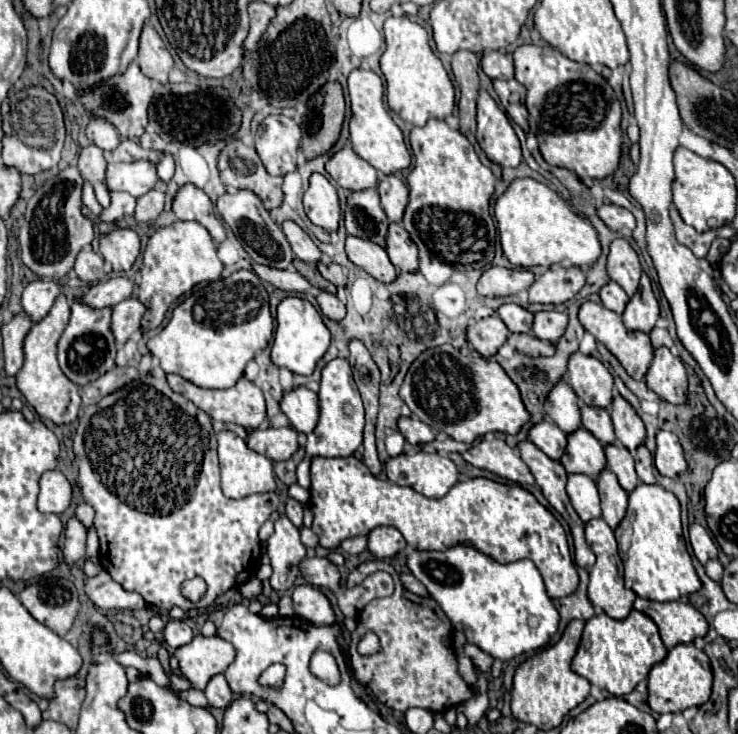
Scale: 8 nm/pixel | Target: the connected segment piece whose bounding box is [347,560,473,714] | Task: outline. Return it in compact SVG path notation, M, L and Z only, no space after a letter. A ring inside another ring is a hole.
M371 560L357 566L349 578L347 586L361 584L373 570L385 570L395 580L395 592L385 598L371 600L363 612L359 612L359 626L351 634L351 668L361 684L367 684L381 704L393 710L409 710L413 706L431 712L447 712L449 708L473 698L471 686L461 678L457 670L457 656L453 652L453 626L441 606L431 596L417 596L403 588L395 568L383 560ZM371 630L379 638L381 650L373 656L361 656L357 652L359 640Z

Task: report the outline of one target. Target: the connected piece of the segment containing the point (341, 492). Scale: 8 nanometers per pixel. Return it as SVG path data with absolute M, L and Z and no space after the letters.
M315 456L311 460L311 510L313 510L313 526L311 530L319 536L319 544L327 550L339 548L339 544L353 536L367 536L377 526L393 526L397 528L407 544L413 550L445 550L457 544L467 544L479 550L481 554L493 558L499 564L509 564L521 558L533 560L537 570L545 580L547 594L551 598L565 598L577 590L579 576L575 564L571 564L571 554L567 546L567 536L563 526L555 520L555 516L541 506L531 492L517 484L493 482L489 478L473 478L465 482L457 482L447 496L443 498L425 498L413 488L397 486L389 480L381 480L369 472L369 468L357 458L321 458Z

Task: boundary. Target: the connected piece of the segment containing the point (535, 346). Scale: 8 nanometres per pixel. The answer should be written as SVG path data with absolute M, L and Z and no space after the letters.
M511 334L507 340L515 350L525 356L553 356L555 346L551 342L541 342L533 334Z

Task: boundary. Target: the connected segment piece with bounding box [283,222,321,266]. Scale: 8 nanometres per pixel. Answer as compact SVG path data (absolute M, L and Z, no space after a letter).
M285 222L283 232L295 252L295 256L307 264L319 264L321 262L321 250L313 244L313 240L295 224L295 222Z

